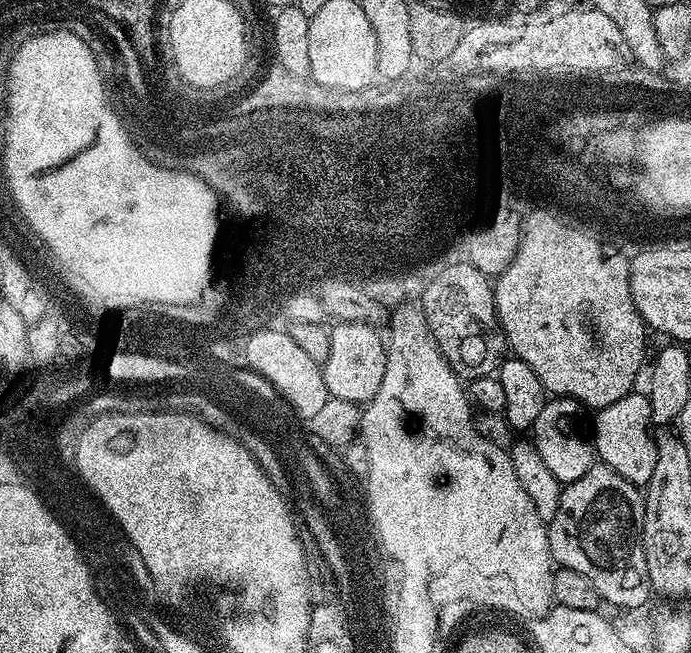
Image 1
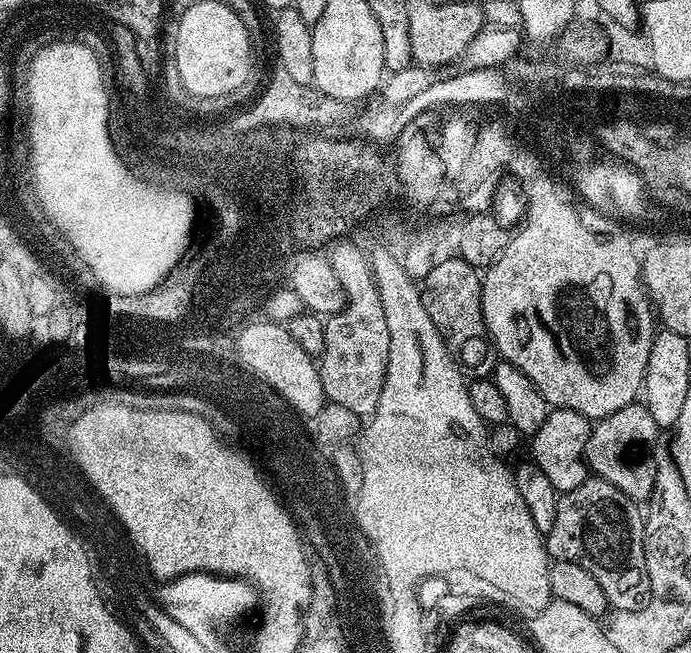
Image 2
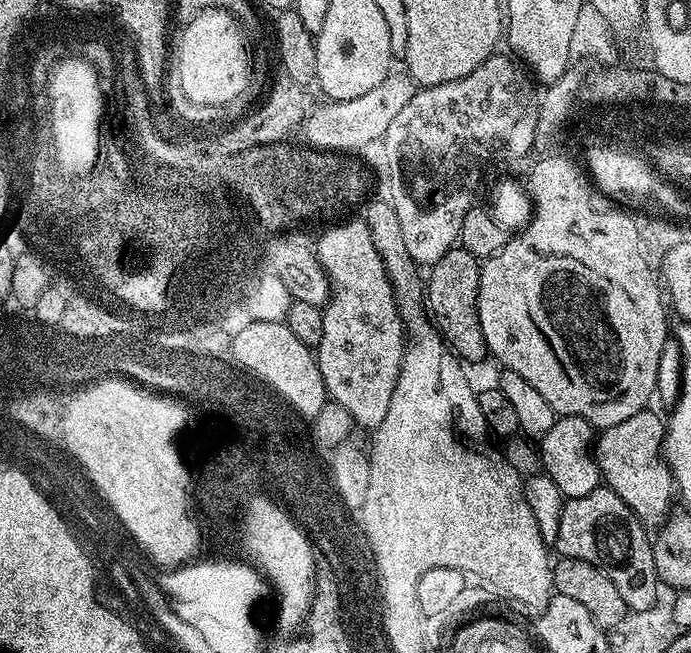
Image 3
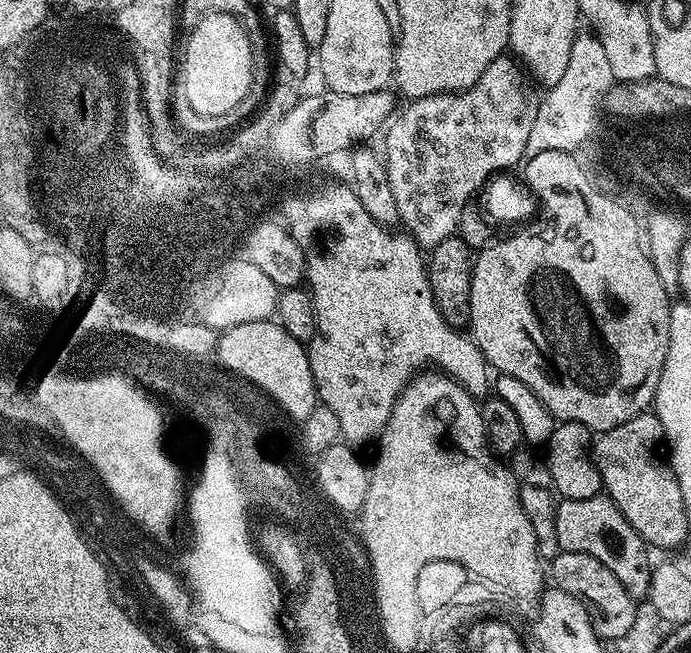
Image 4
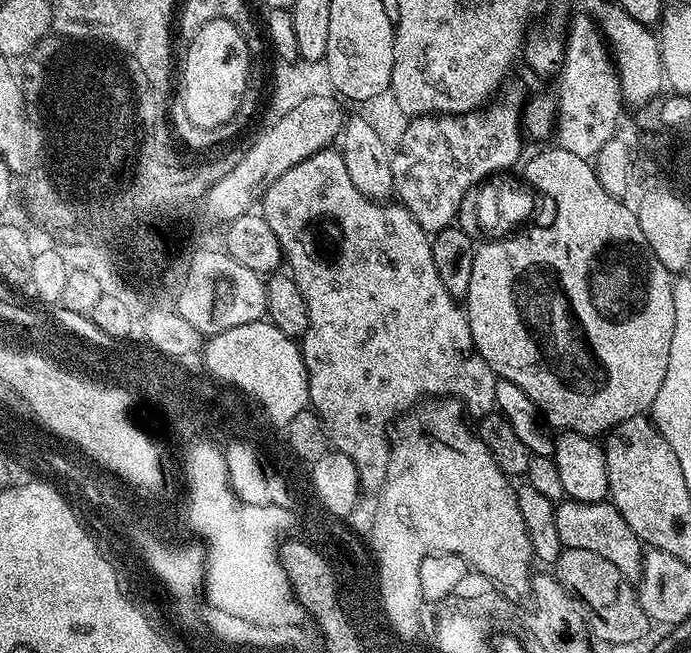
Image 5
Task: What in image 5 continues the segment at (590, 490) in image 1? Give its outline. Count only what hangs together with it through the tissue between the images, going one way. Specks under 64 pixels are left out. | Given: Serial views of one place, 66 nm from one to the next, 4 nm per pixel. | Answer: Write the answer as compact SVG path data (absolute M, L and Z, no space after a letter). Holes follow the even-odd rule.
M565 498L557 503L554 523L558 526L558 538L562 538L565 548L591 550L593 554L614 562L624 577L633 582L639 581L644 573L645 545L640 543L634 530L626 526L626 518L622 518L622 514L618 514L616 507L607 499L578 502Z

